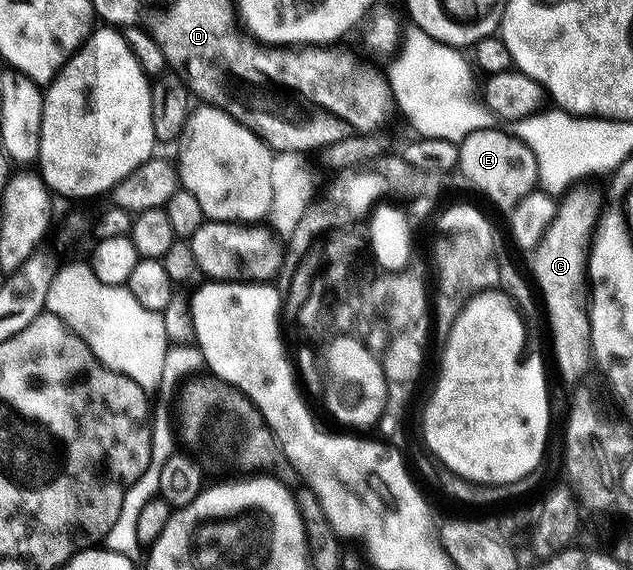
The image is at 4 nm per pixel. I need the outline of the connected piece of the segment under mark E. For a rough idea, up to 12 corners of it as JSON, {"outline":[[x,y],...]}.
{"outline":[[500,127],[459,142],[462,173],[513,209],[538,188],[535,155]]}

